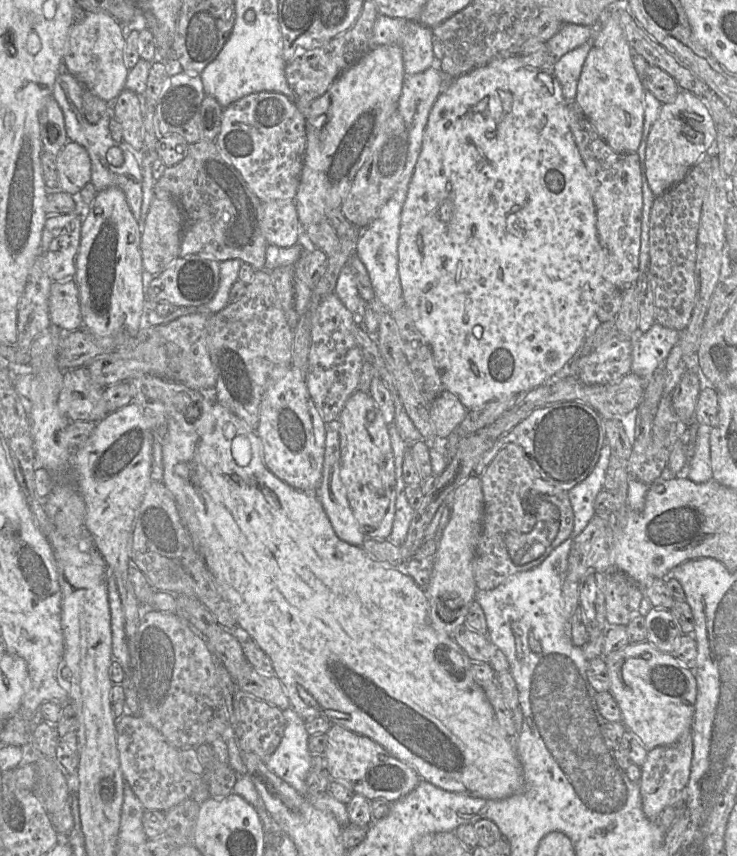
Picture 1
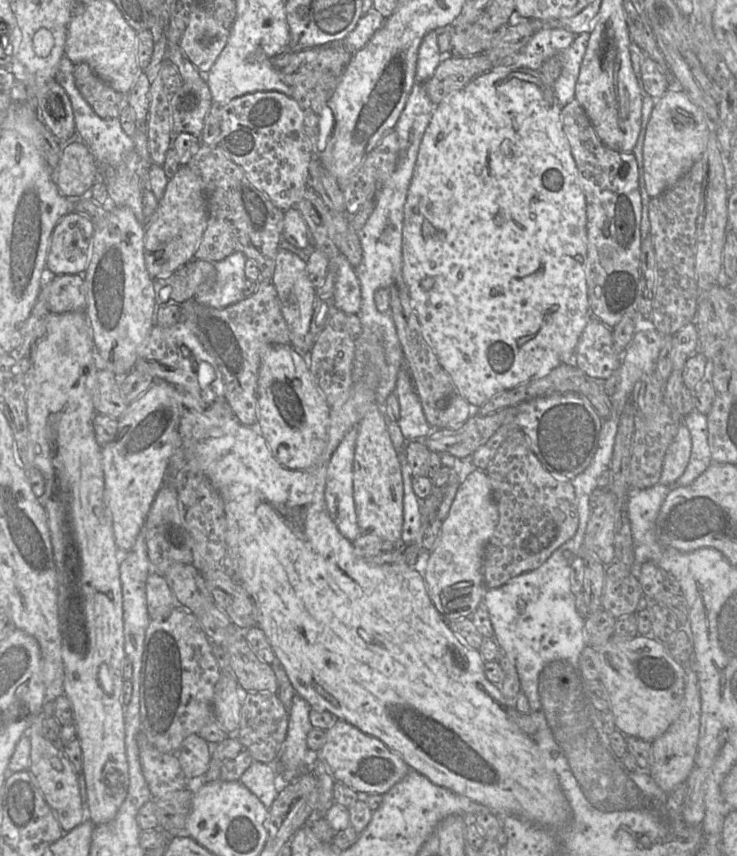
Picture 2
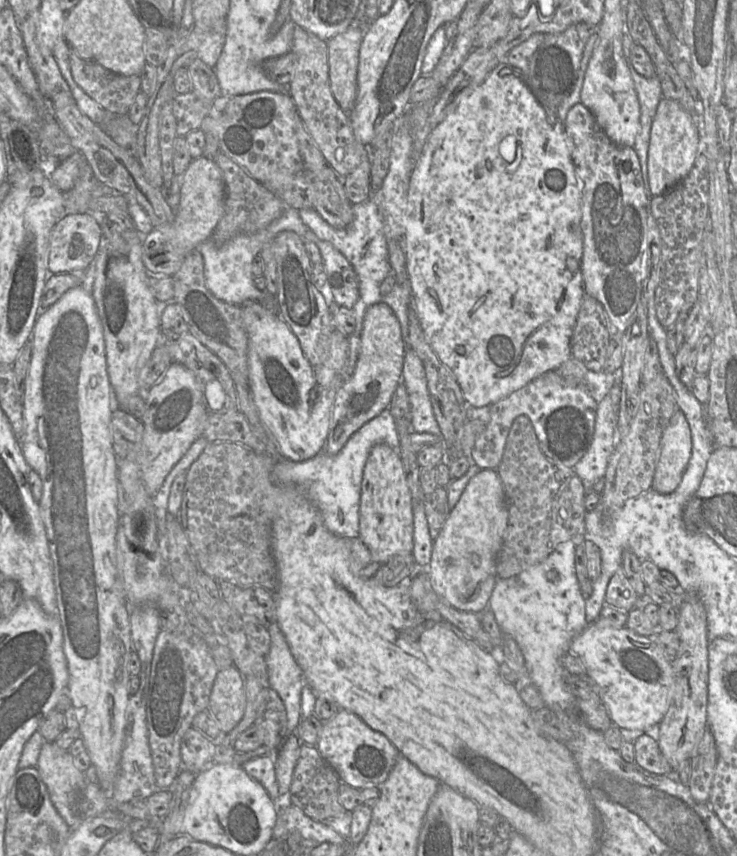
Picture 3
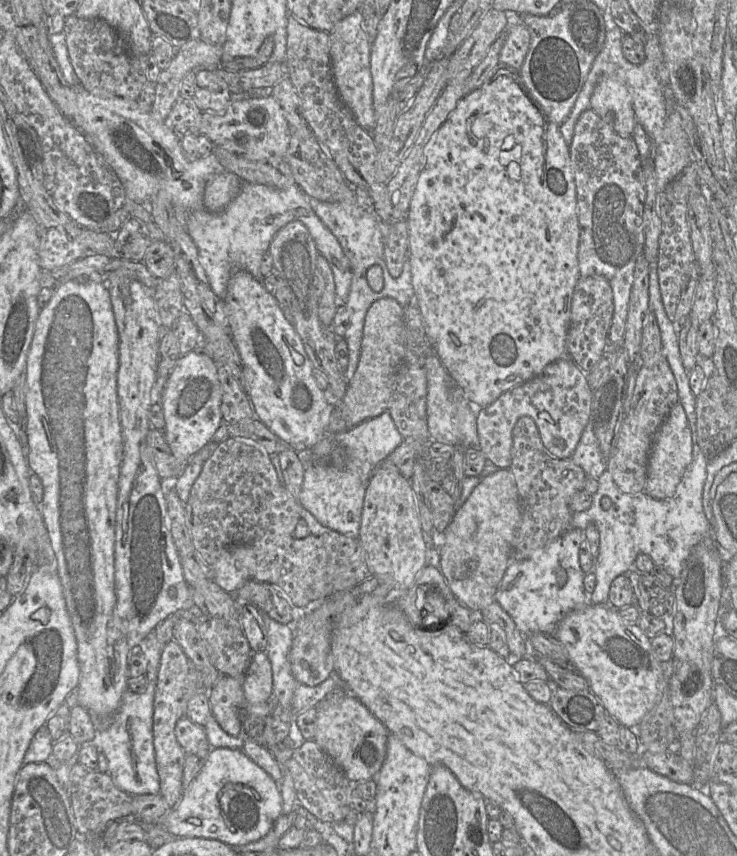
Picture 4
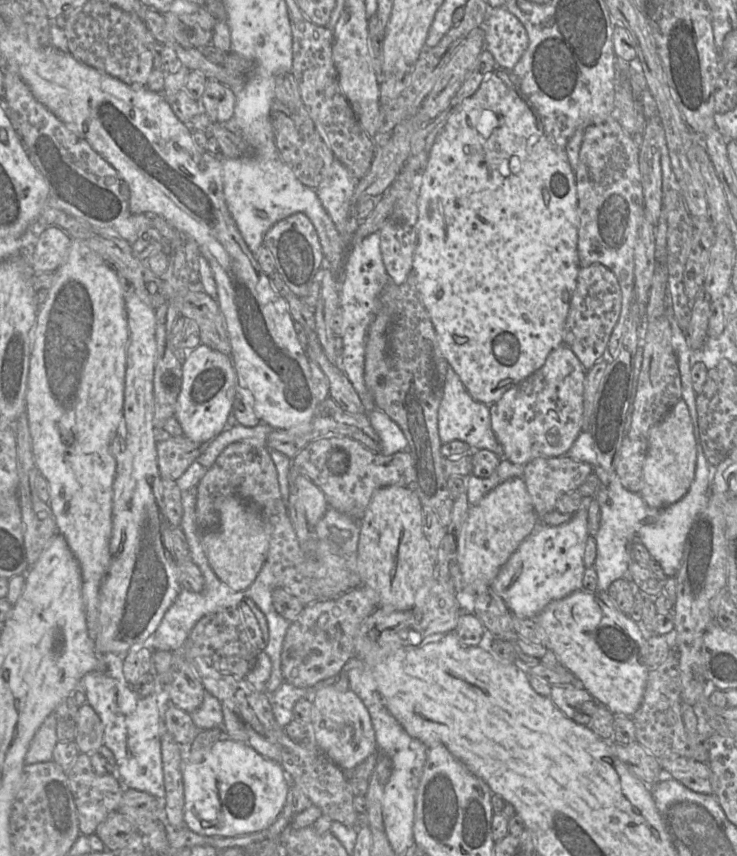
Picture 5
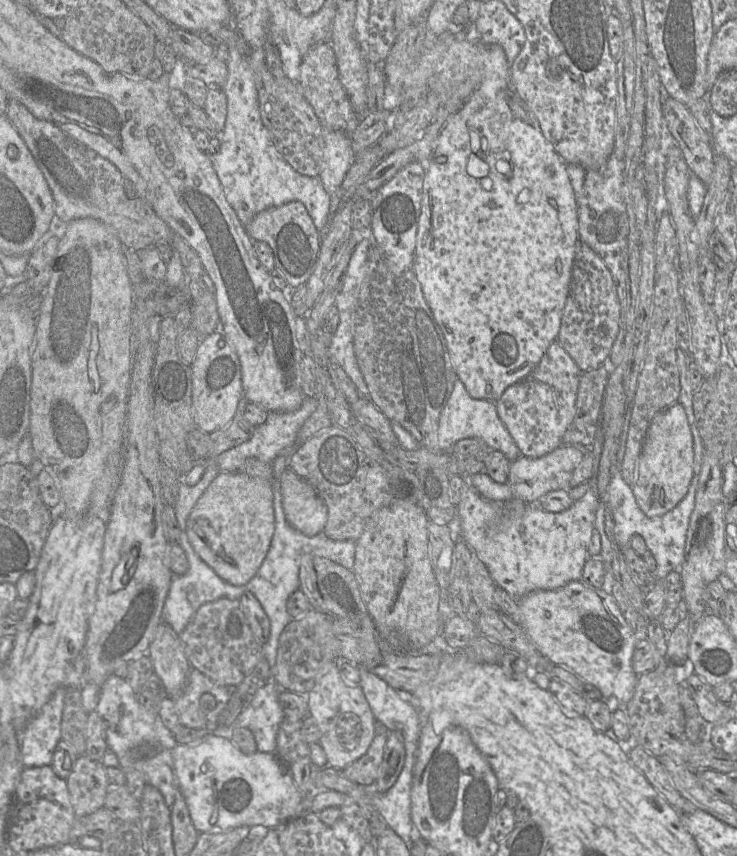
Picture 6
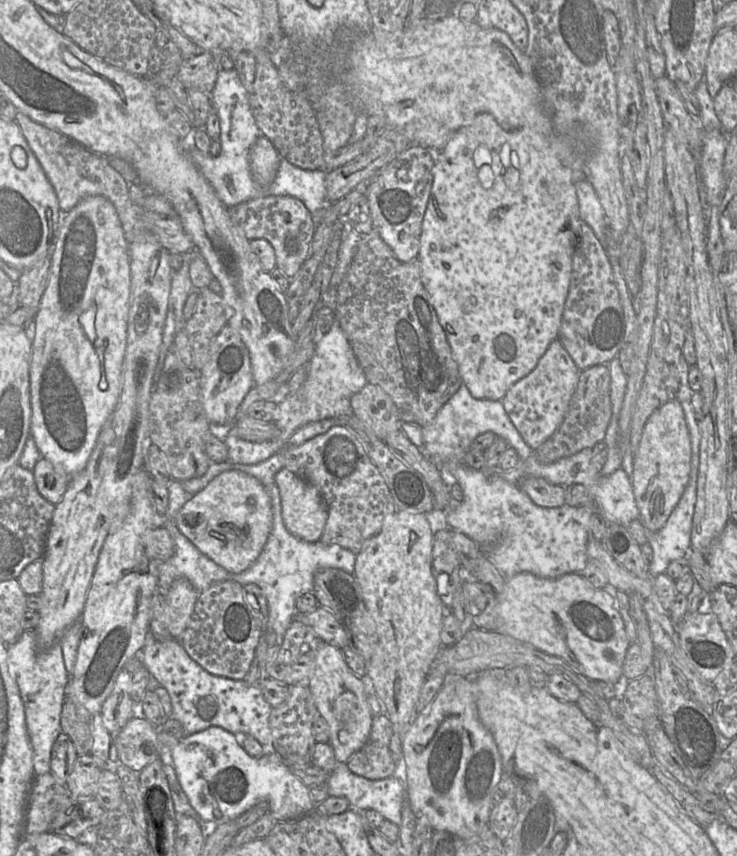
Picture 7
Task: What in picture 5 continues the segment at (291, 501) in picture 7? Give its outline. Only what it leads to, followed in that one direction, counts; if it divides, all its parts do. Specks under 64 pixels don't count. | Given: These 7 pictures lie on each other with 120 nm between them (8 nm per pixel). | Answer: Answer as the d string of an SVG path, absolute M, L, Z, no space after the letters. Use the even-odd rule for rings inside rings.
M297 474L295 487L303 504L308 524L315 528L328 508L324 493L306 476Z

